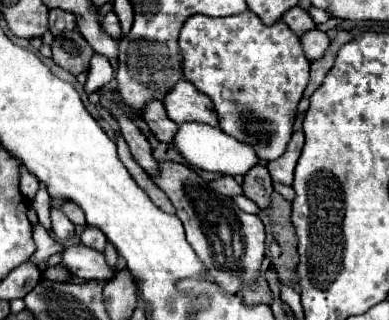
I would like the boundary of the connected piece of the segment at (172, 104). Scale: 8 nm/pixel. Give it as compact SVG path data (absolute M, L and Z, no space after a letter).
M181 79L175 83L173 89L163 99L165 111L175 123L187 123L187 121L201 121L217 127L215 109L211 107L211 101L199 93L189 81Z

